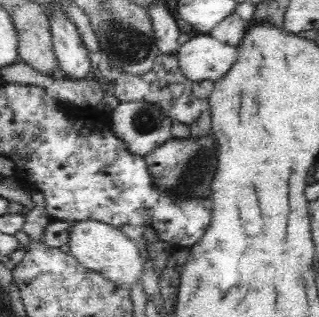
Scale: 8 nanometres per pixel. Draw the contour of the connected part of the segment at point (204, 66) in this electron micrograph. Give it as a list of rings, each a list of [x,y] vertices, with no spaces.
[[[192,33],[190,41],[179,47],[177,58],[179,59],[179,68],[183,76],[191,82],[213,81],[222,79],[231,67],[236,63],[238,47],[229,46],[220,43],[210,34]]]

